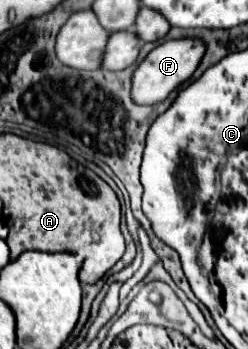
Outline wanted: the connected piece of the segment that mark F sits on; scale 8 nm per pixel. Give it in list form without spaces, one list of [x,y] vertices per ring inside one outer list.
[[[176,39],[176,41],[164,41],[156,49],[152,49],[146,59],[136,67],[132,77],[132,101],[136,105],[156,105],[164,101],[176,87],[180,87],[184,81],[192,77],[196,71],[200,57],[204,55],[204,43],[196,39]]]

